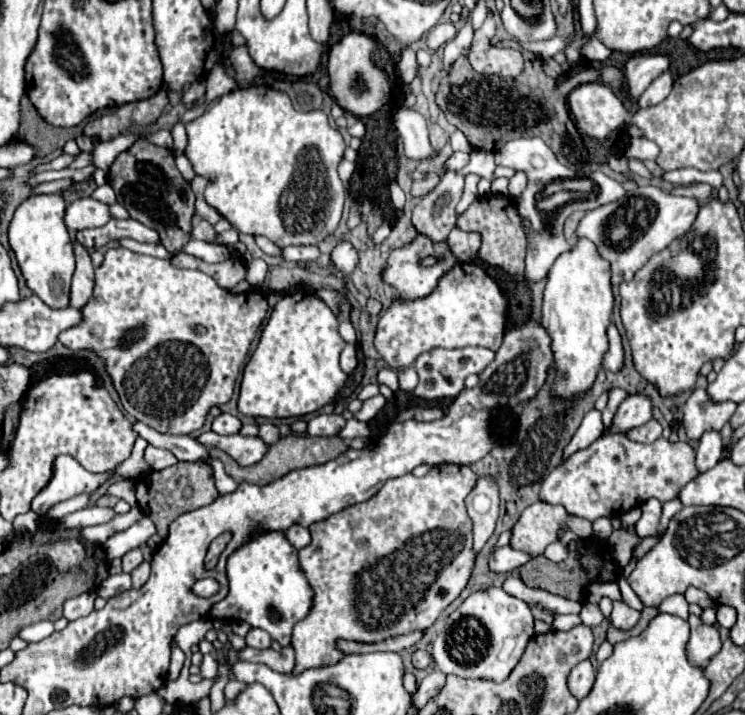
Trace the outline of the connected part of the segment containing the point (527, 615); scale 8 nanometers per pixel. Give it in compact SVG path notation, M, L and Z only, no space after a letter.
M484 589L472 593L446 619L446 631L432 643L432 657L442 673L454 673L472 679L504 681L520 661L528 641L534 635L534 617L530 607L508 595L504 589Z

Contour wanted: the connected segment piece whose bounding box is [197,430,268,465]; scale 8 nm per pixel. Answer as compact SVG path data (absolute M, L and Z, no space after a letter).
M212 430L201 434L197 441L208 450L218 448L226 451L240 465L254 465L268 451L268 445L262 443L260 437L242 437L242 435L222 437L222 435L216 435Z

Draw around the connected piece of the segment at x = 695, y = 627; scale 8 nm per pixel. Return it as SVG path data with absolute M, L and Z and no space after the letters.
M690 615L688 623L690 623L690 641L686 645L686 655L688 655L690 663L694 663L696 667L704 669L708 665L708 661L722 647L720 633L718 633L716 627L704 625L700 621L700 617L696 617L696 615Z

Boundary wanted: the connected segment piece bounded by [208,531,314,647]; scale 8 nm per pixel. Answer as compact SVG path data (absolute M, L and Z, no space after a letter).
M264 531L242 545L228 559L230 593L216 603L208 617L224 621L248 621L252 627L264 629L282 647L290 645L292 627L302 621L314 603L314 589L310 587L302 565L298 563L298 549L294 549L284 533Z

